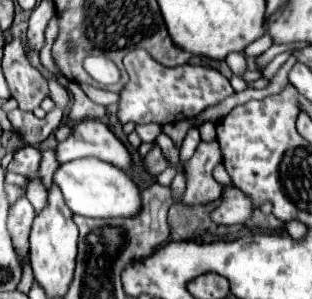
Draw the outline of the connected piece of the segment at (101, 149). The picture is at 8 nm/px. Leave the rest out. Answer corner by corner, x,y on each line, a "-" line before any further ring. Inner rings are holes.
80,120
72,124
70,136
64,142
60,142
60,148
56,150
58,150
58,160
62,164
94,156
122,168
124,172
130,172
134,166
128,148
100,120

